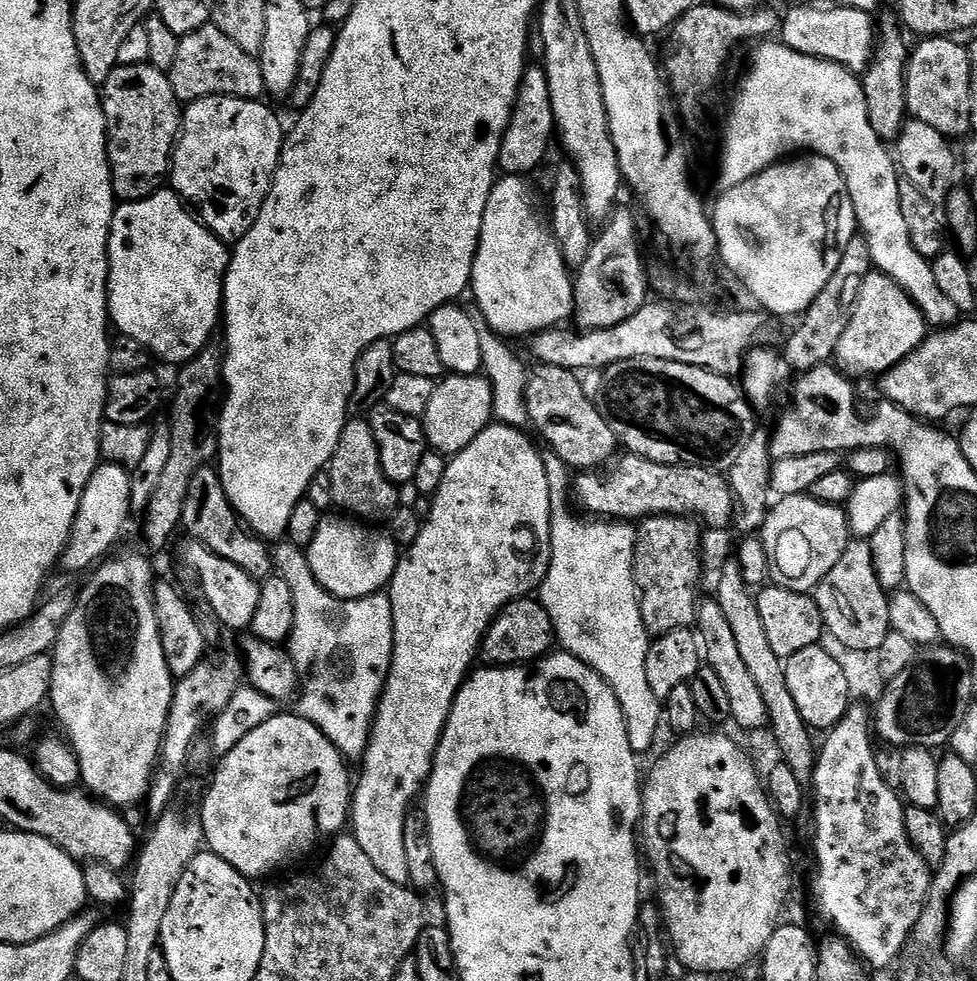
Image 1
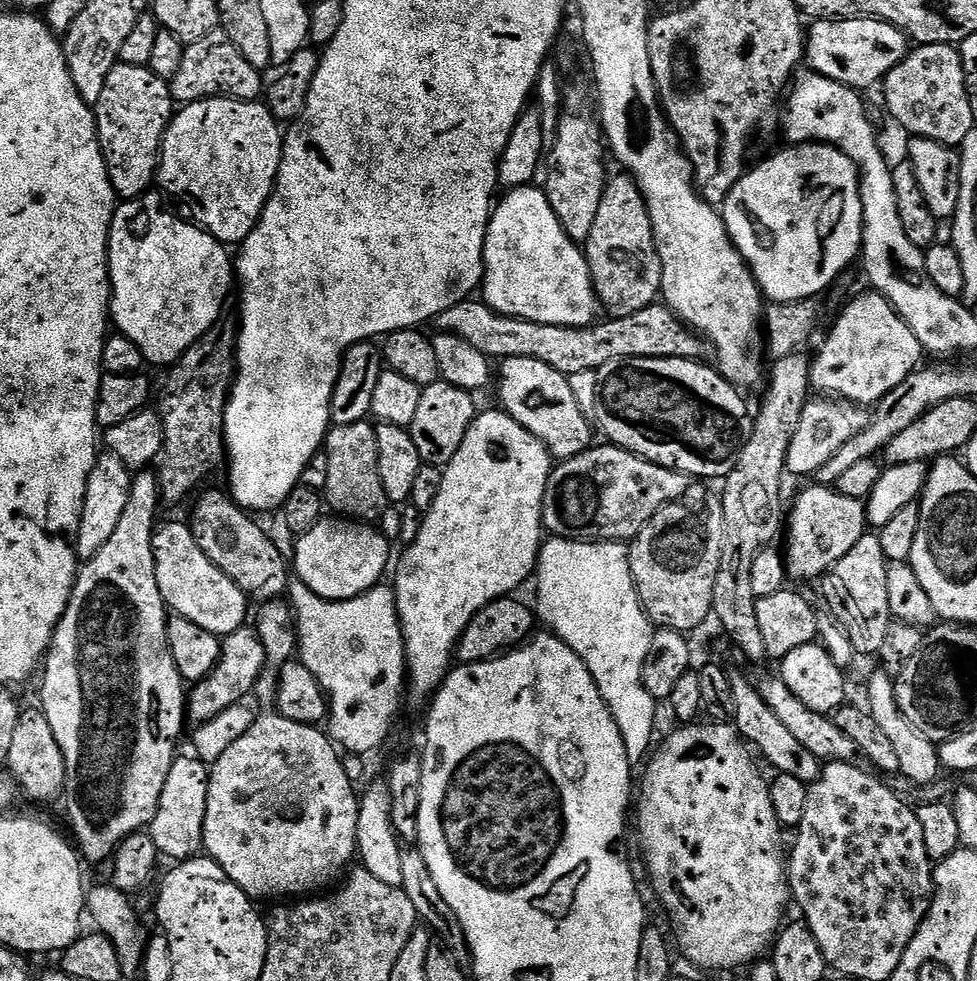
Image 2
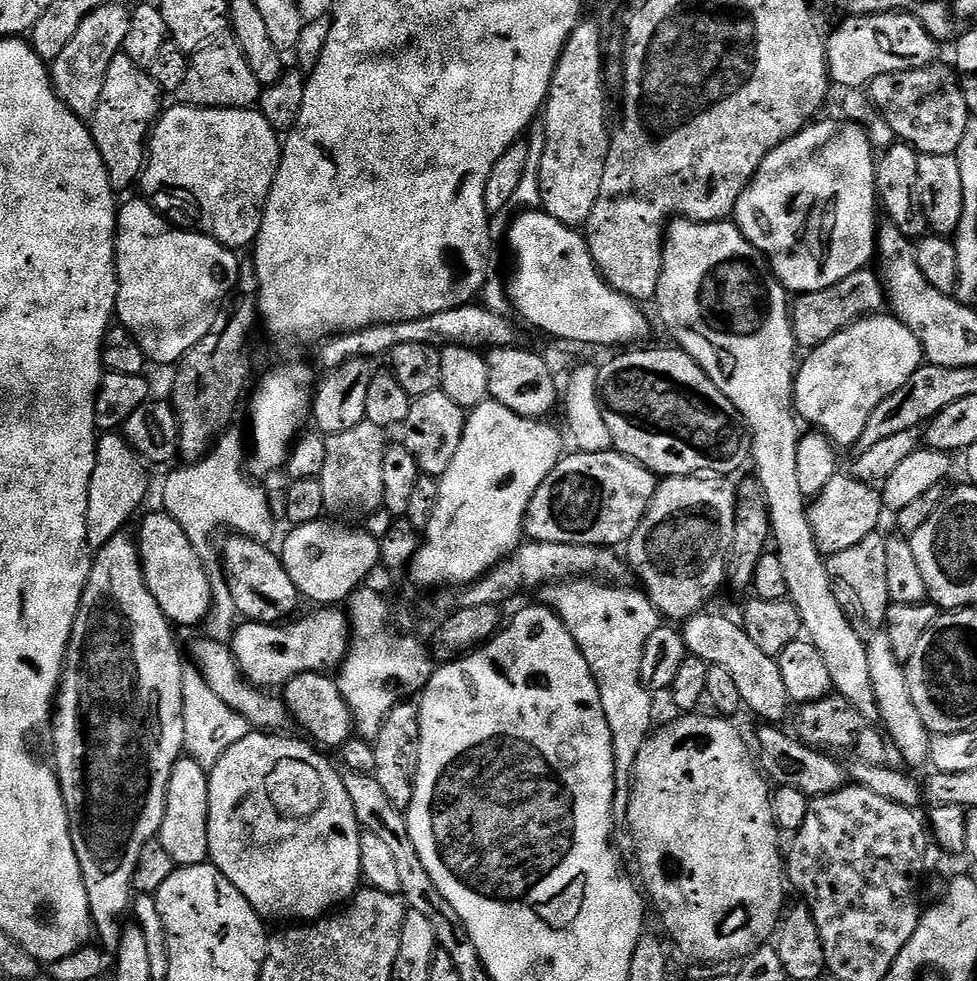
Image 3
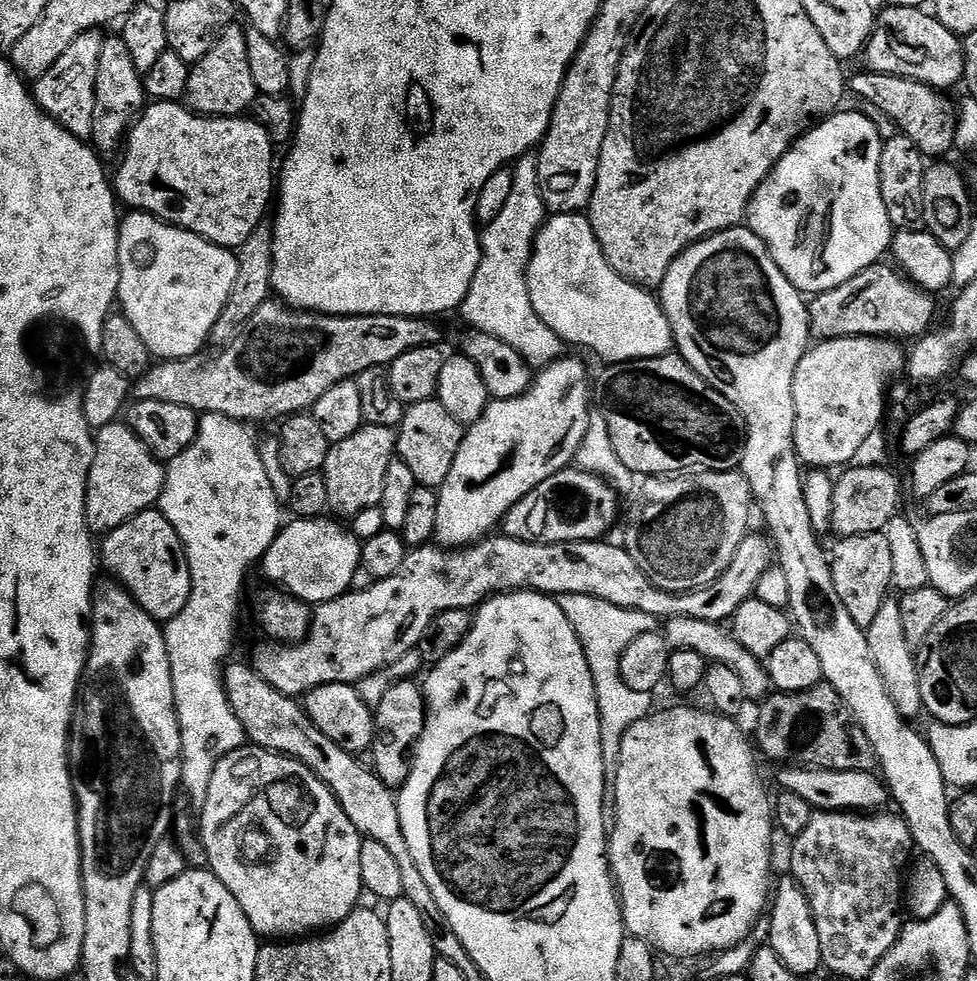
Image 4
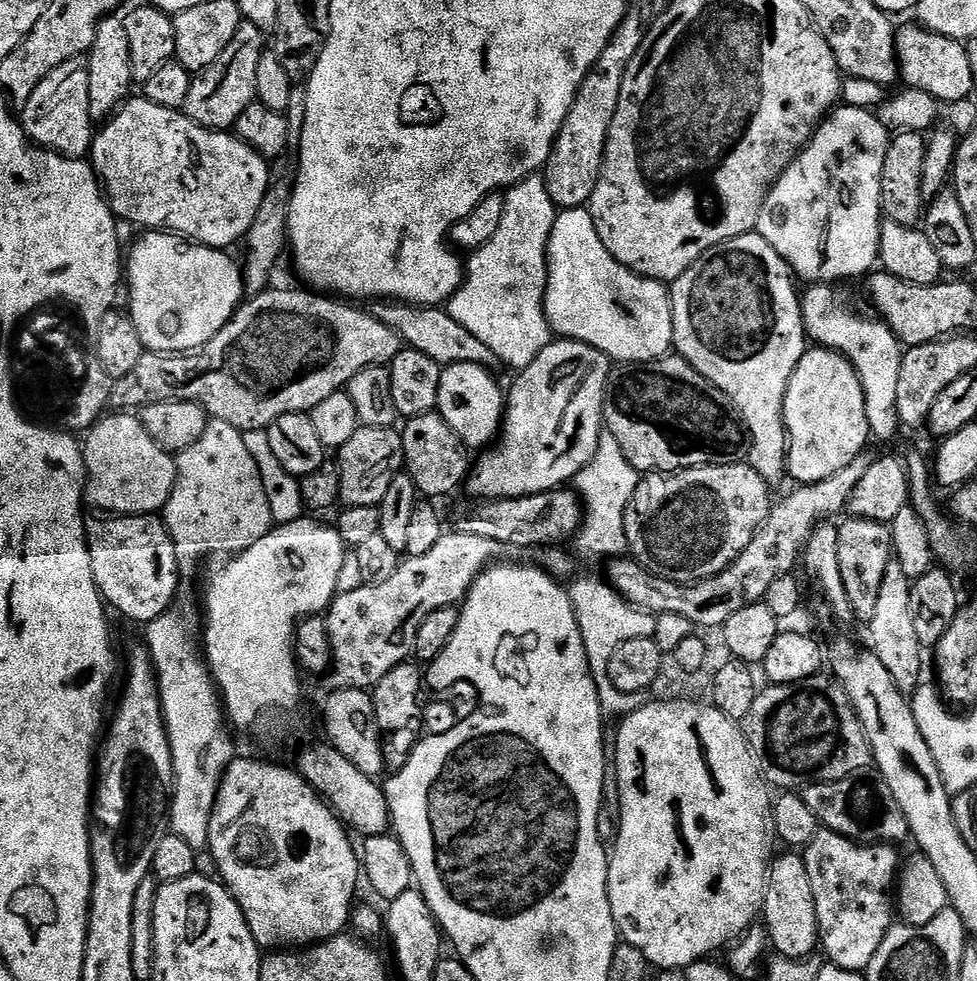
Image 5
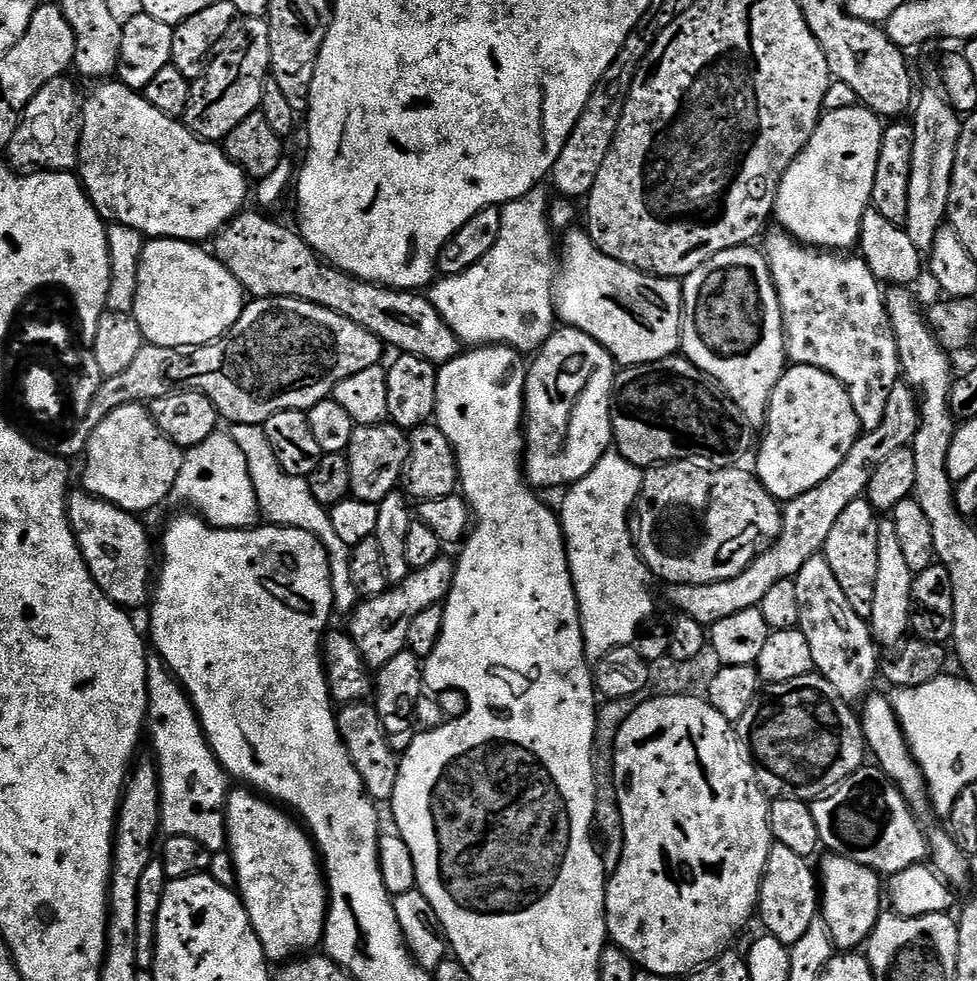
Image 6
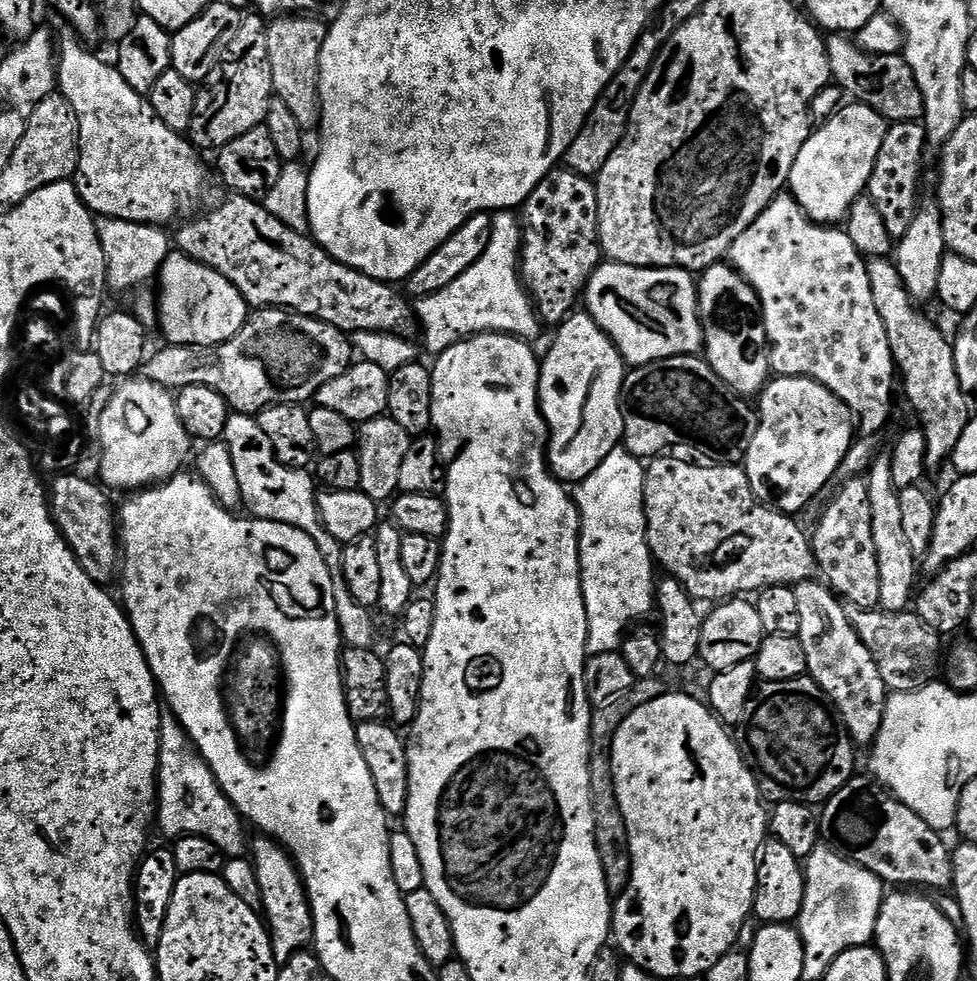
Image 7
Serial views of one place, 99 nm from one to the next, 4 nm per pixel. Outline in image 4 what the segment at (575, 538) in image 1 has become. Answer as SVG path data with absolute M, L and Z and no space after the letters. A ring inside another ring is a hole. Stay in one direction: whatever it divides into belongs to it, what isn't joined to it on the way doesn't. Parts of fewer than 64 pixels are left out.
M561 596L559 602L562 614L570 618L570 626L574 626L574 634L578 634L578 642L582 642L582 650L594 678L594 694L598 698L602 730L604 774L605 777L614 778L618 774L626 730L630 730L634 722L642 722L642 718L653 711L650 692L630 690L630 686L626 686L622 678L622 656L626 654L626 648L630 646L630 642L634 642L634 638L642 638L642 634L657 631L658 622L650 614L638 614L634 610L602 602L593 596Z

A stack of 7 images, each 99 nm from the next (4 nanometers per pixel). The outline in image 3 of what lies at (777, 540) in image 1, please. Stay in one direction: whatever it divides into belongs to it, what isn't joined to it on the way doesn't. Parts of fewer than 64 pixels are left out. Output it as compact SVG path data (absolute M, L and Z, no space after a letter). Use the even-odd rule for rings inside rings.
M838 474L830 478L830 482L826 482L824 489L811 501L808 510L810 530L818 550L829 557L842 550L850 550L850 546L858 546L862 538L881 527L880 512L882 496L873 485L855 480L851 474Z

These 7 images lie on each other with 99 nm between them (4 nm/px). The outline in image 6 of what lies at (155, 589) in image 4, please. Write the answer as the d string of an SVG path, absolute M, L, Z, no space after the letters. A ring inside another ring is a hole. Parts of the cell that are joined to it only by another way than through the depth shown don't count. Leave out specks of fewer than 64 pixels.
M83 490L73 491L68 497L66 509L68 520L72 523L72 533L80 547L82 558L94 578L94 582L106 594L106 598L113 600L119 608L133 610L139 604L147 605L150 593L154 588L154 560L152 564L152 540L144 529L144 524L139 515L122 510L97 496L90 496Z

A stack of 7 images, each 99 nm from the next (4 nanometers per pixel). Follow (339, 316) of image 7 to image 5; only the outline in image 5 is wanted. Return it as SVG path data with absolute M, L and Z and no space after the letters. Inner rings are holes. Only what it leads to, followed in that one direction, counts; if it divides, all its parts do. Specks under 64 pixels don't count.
M376 302L371 305L372 315L380 319L394 334L398 334L407 347L434 358L441 366L449 364L480 364L491 369L497 363L494 350L485 346L466 326L458 326L447 310L440 306L417 306L403 302Z

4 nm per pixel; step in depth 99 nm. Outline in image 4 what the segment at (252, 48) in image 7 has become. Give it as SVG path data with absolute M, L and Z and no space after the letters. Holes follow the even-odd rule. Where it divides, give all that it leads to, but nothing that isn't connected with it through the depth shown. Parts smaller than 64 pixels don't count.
M234 22L220 35L210 54L191 65L187 107L202 116L240 116L251 109L257 98L254 77L250 74L250 58L246 58L246 32Z

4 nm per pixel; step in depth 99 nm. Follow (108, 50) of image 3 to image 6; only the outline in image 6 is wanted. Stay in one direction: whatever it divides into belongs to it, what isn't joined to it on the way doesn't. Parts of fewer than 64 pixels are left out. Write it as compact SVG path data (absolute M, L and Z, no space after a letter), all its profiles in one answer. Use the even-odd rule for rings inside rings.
M67 75L54 78L34 94L26 106L22 122L8 144L6 156L17 169L66 172L80 163L82 95Z

